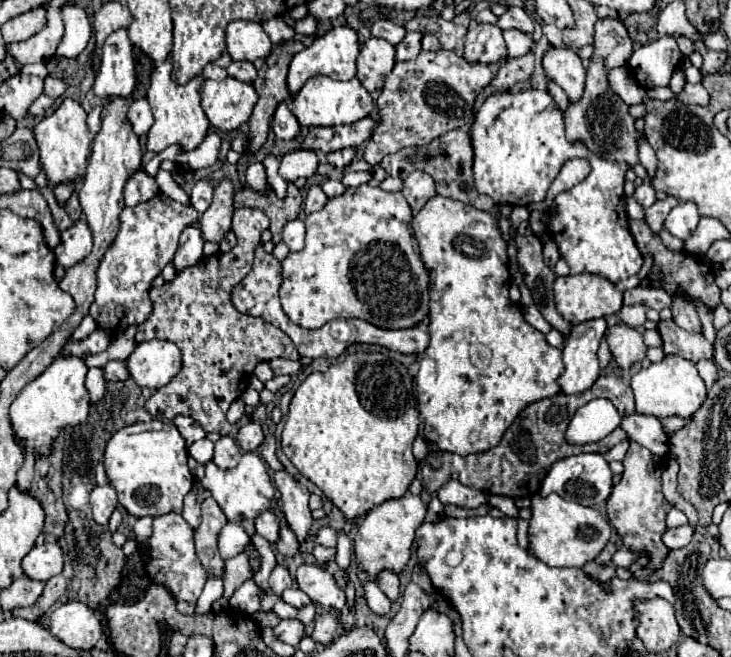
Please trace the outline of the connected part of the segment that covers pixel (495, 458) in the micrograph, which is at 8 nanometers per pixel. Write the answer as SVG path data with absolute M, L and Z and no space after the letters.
M598 377L598 381L584 393L576 395L554 395L548 399L542 399L538 403L532 403L518 415L518 419L508 427L506 435L502 437L500 445L494 447L488 453L476 453L476 455L454 455L454 453L444 453L442 455L442 467L432 469L430 465L424 465L422 469L422 483L428 491L436 493L448 479L458 479L466 487L474 487L484 493L496 493L496 495L506 495L506 497L534 497L538 493L538 487L544 479L546 471L556 463L558 459L578 455L578 453L606 453L614 445L626 439L626 433L620 427L615 429L608 437L604 437L598 443L586 443L586 445L572 445L566 441L566 429L576 413L578 407L586 405L592 399L604 397L609 399L621 415L630 415L635 411L635 400L632 387L626 385L620 377Z

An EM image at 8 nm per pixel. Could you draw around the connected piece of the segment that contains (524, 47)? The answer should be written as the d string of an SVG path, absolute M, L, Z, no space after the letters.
M506 29L504 31L504 39L506 39L506 45L508 45L508 57L524 55L526 51L530 51L530 47L534 43L532 35L522 33L518 29Z

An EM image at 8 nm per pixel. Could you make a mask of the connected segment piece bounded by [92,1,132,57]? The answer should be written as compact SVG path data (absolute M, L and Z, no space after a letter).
M108 1L100 7L100 11L94 15L94 35L96 35L96 51L94 55L100 57L100 47L104 39L114 33L116 29L128 27L132 21L130 11L126 5L120 5L118 1Z

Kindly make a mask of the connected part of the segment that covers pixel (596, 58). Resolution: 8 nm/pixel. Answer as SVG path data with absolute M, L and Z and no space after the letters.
M598 19L594 35L594 55L586 71L584 95L578 101L572 101L564 111L568 139L582 139L592 153L602 155L610 161L626 161L630 167L638 163L638 133L634 127L634 117L628 113L628 105L610 89L608 73L614 67L626 65L632 51L632 39L620 21Z

